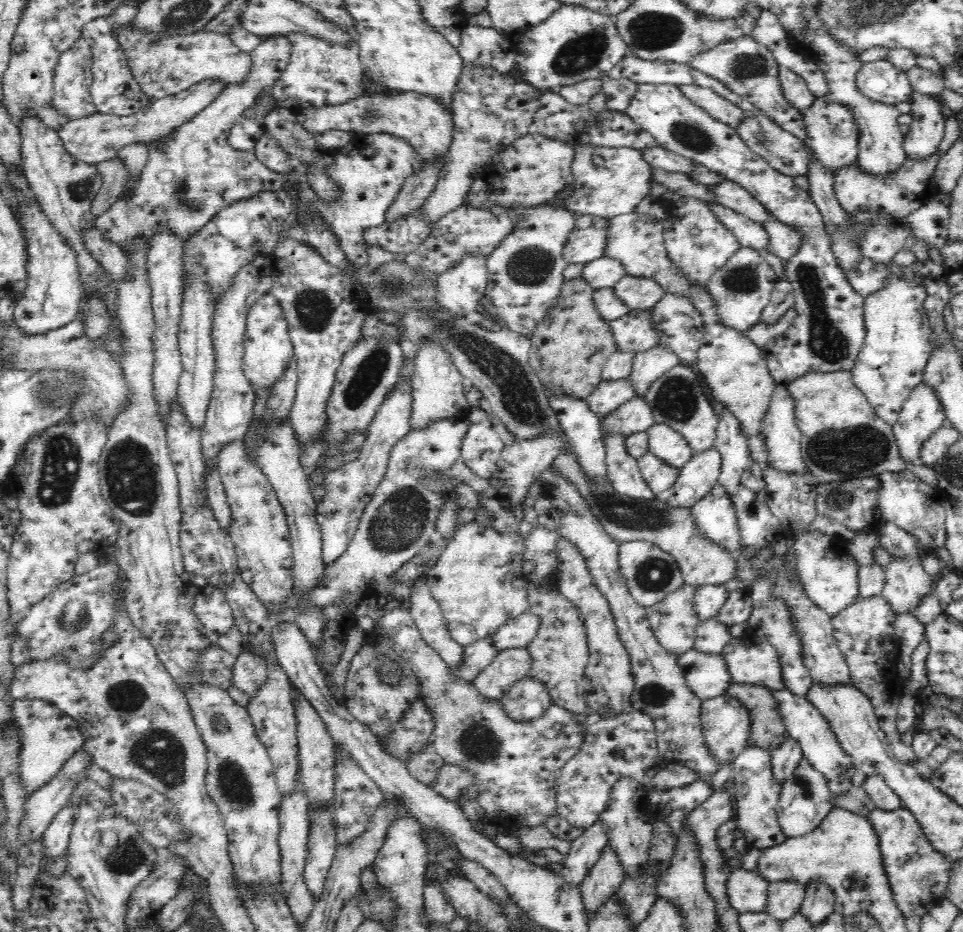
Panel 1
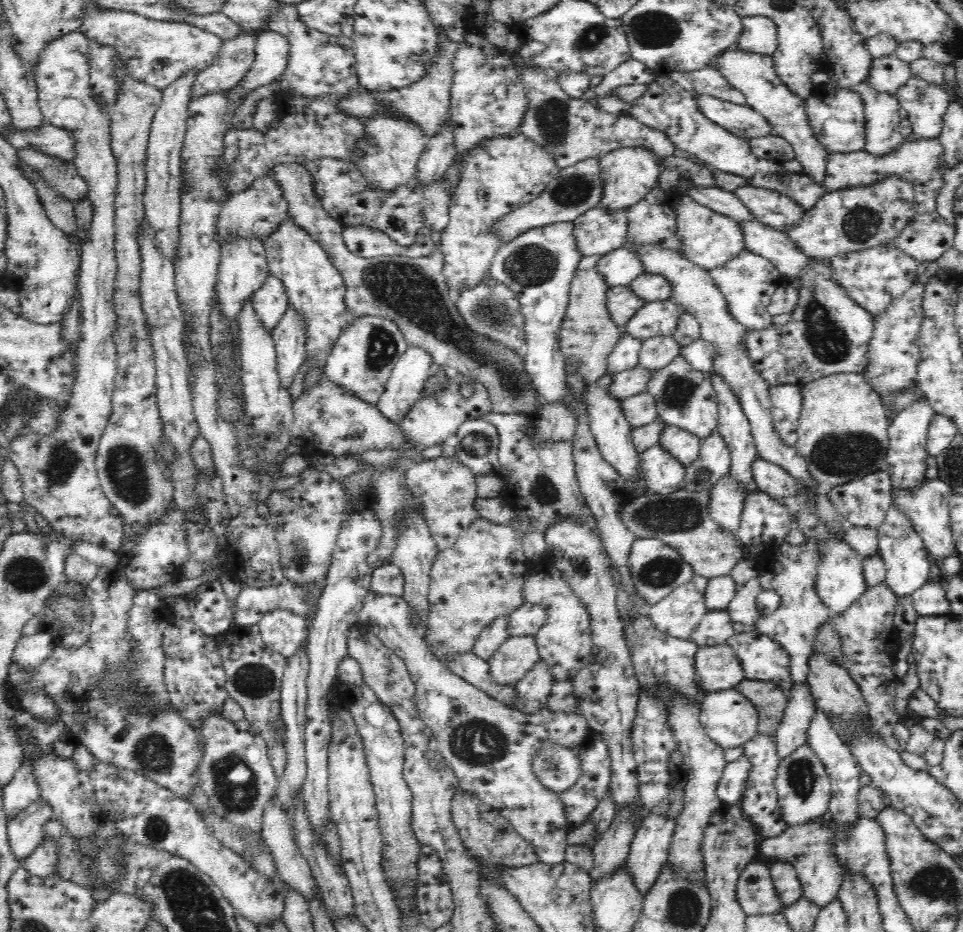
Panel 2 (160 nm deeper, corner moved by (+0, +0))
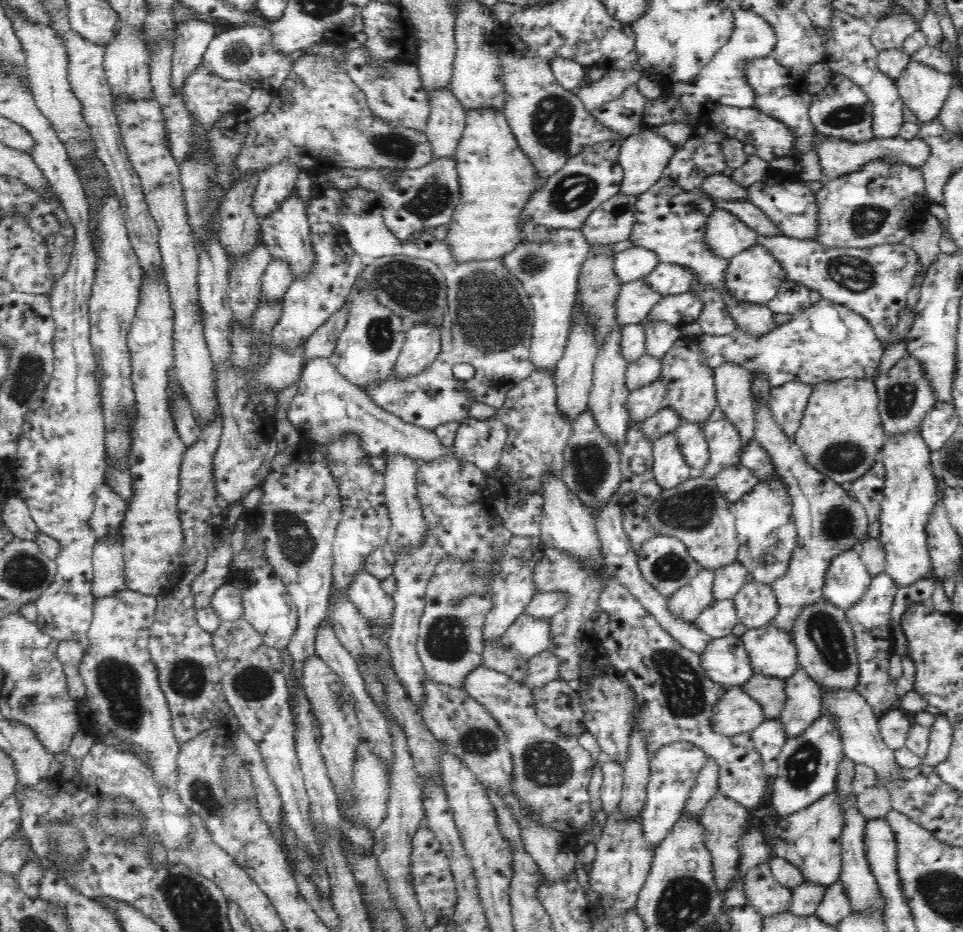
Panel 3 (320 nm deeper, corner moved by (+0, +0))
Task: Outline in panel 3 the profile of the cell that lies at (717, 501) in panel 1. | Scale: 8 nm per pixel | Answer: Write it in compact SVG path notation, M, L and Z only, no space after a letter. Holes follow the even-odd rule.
M739 463L718 472L714 481L716 481L720 492L727 498L729 504L732 505L734 501L740 500L743 494L752 490L758 484L759 479L748 467Z

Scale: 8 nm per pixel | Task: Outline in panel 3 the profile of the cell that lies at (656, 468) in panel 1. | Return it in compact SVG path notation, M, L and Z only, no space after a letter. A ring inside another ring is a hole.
M674 431L660 436L654 441L653 460L654 477L663 490L682 484L693 474L682 455L680 443L678 443L678 437Z

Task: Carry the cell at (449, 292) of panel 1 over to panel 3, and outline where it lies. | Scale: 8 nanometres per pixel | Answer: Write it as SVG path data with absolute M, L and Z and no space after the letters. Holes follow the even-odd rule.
M480 106L480 108L468 108L465 113L466 126L455 154L461 198L450 219L450 230L445 239L456 260L462 262L505 257L522 242L519 224L525 205L537 190L536 169L530 157L520 149L502 111L496 110L493 106Z

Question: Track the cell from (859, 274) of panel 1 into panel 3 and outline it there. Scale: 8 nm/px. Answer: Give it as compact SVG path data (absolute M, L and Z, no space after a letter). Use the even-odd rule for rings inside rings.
M786 235L759 236L758 244L765 246L787 272L788 278L802 283L810 290L819 292L823 299L840 304L856 313L872 325L876 337L884 348L890 346L892 329L900 322L901 314L906 309L908 291L913 287L914 276L920 268L916 252L908 243L880 244L870 248L832 248L816 239L798 240Z

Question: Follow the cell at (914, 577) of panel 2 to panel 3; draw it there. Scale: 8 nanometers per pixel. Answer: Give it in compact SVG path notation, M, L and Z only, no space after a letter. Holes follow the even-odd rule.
M921 432L896 436L886 441L882 449L886 478L879 516L882 530L879 540L885 550L885 571L899 587L910 586L916 580L927 578L932 573L926 526L937 503L939 482L931 464L932 451L923 440Z

